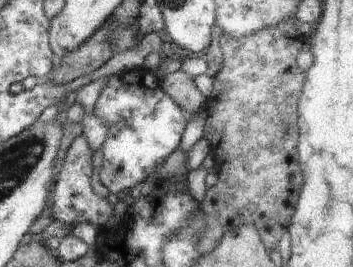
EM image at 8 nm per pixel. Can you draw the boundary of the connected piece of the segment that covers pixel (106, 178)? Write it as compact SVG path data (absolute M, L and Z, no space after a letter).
M138 69L135 72L124 70L120 76L112 76L96 101L93 114L110 124L110 131L102 145L104 151L99 170L100 180L109 192L121 197L133 186L144 182L157 164L180 148L182 133L188 121L184 111L161 89L157 77L151 73L138 77Z

